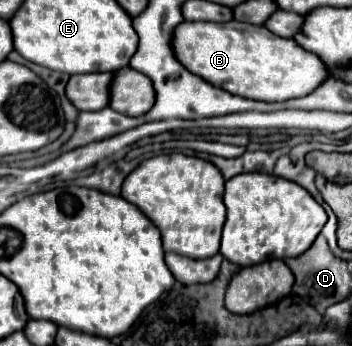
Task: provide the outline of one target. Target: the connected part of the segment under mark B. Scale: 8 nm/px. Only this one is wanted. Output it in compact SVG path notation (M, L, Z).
M232 20L230 24L182 22L174 30L172 46L176 58L190 72L206 78L218 88L252 100L284 102L290 98L302 98L330 78L322 60L318 60L314 52L304 50L292 38L282 38L264 26L238 20Z

